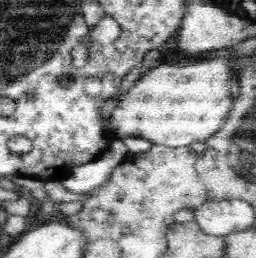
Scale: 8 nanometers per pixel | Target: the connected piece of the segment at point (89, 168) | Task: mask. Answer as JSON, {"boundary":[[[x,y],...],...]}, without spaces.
{"boundary":[[[118,139],[110,143],[109,150],[91,162],[75,167],[70,175],[61,181],[66,189],[74,193],[95,193],[109,178],[109,175],[127,158],[130,151]]]}

